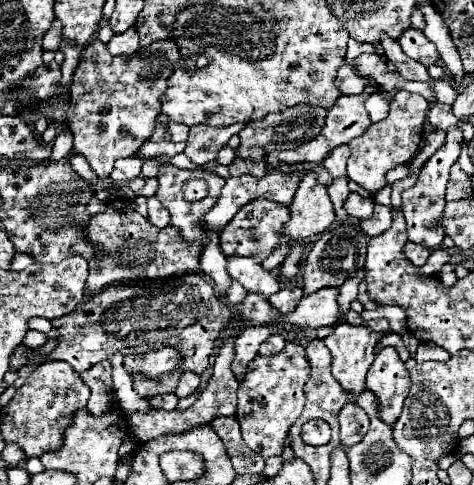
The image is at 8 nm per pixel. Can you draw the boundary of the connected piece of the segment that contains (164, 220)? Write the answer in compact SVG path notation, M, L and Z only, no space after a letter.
M151 196L149 202L147 202L147 206L149 206L149 216L147 216L147 220L149 220L153 226L157 226L157 228L167 228L167 226L169 226L169 212L161 206L161 202L157 200L157 196Z

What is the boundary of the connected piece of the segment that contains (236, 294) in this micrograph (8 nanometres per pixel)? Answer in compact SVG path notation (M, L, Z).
M231 280L231 288L227 288L227 300L229 300L231 304L239 304L245 294L247 294L247 290L245 290L241 284L235 284L235 282Z

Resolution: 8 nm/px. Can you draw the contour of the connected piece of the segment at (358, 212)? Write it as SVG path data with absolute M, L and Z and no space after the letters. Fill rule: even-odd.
M349 192L347 200L345 200L345 210L349 216L355 216L355 218L369 218L371 212L373 212L373 206L375 202L371 198L361 198L357 196L357 192Z

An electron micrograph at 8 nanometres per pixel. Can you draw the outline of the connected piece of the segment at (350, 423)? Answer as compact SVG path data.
M347 404L339 414L340 440L347 447L363 440L369 430L369 418L357 404Z

